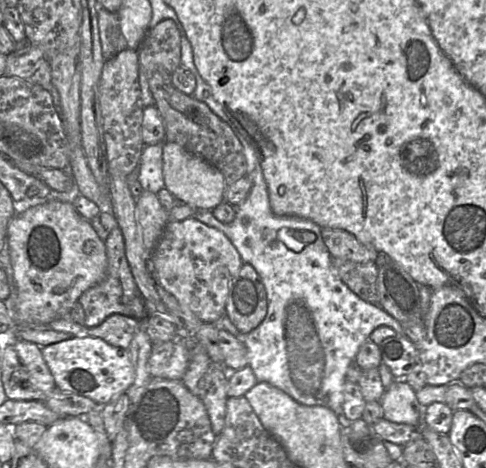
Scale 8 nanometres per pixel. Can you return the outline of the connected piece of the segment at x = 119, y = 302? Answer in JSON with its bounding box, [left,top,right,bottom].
[78,227,149,327]

